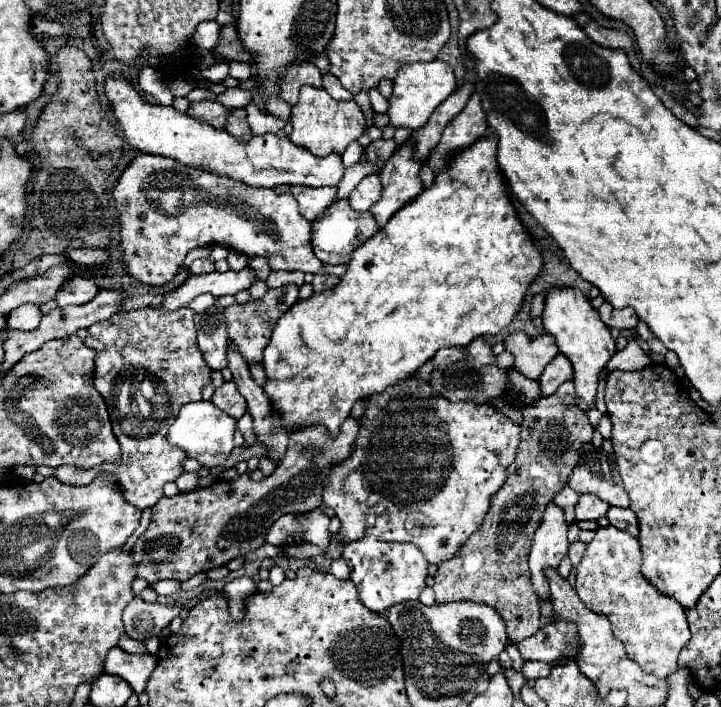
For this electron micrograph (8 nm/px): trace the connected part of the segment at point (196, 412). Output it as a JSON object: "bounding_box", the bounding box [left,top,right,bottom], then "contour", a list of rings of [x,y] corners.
{"bounding_box":[167,400,237,468],"contour":[[[207,400],[189,402],[179,410],[175,422],[169,428],[167,440],[169,440],[169,444],[181,448],[187,454],[187,458],[195,458],[203,468],[219,468],[227,462],[231,450],[235,448],[235,444],[233,444],[235,424],[237,424],[237,420],[233,416],[221,412],[215,404],[211,404]]]}

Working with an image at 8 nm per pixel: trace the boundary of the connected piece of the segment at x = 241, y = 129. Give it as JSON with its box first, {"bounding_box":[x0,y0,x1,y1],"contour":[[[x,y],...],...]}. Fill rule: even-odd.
{"bounding_box":[225,108,251,136],"contour":[[[239,108],[239,110],[237,110],[237,116],[229,116],[229,118],[227,118],[225,130],[227,130],[231,136],[251,136],[245,116],[247,116],[245,108]],[[241,110],[243,110],[243,112],[241,112]],[[239,112],[241,112],[241,114],[239,114]]]}

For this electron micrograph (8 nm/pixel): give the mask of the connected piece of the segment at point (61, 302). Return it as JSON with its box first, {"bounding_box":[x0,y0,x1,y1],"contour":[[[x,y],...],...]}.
{"bounding_box":[55,276,99,308],"contour":[[[71,276],[61,284],[61,288],[55,294],[55,302],[59,308],[71,306],[71,304],[85,304],[93,300],[93,296],[99,292],[97,284],[93,280],[85,280],[81,276]]]}

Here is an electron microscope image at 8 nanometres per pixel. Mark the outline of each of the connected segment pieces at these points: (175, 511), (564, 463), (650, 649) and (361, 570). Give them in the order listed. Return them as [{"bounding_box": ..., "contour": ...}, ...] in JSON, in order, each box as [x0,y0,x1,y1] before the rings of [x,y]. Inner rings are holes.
[{"bounding_box":[131,418,361,584],"contour":[[[361,418],[345,420],[337,440],[329,440],[329,436],[325,436],[325,428],[321,426],[305,428],[305,432],[293,432],[293,436],[289,436],[289,446],[283,460],[263,482],[255,482],[243,474],[235,482],[217,480],[209,488],[197,488],[171,498],[163,496],[151,508],[151,522],[137,538],[131,552],[137,564],[137,576],[149,584],[165,578],[189,580],[197,572],[223,566],[231,558],[247,554],[265,544],[267,528],[279,516],[323,508],[321,480],[335,464],[345,462],[353,454],[359,428]]]},{"bounding_box":[435,380,593,644],"contour":[[[567,380],[559,386],[559,390],[553,396],[547,396],[543,402],[539,400],[531,408],[523,412],[521,422],[521,442],[515,454],[515,460],[507,468],[507,480],[505,484],[493,494],[491,506],[485,514],[483,524],[477,528],[477,532],[467,540],[465,546],[459,548],[459,552],[451,558],[439,564],[439,572],[435,574],[435,602],[457,602],[457,600],[471,600],[479,604],[487,604],[499,612],[499,616],[505,620],[507,636],[513,644],[521,642],[527,636],[533,636],[539,626],[539,596],[533,590],[531,584],[531,572],[527,566],[527,558],[531,552],[533,532],[537,530],[537,524],[541,522],[545,504],[553,500],[553,496],[561,490],[561,484],[567,484],[569,472],[577,464],[577,450],[581,444],[591,442],[593,428],[587,418],[587,414],[575,404],[575,390],[573,382]],[[541,422],[547,424],[545,434],[541,436]]]},{"bounding_box":[575,524,691,678],"contour":[[[613,524],[597,528],[585,548],[585,556],[577,564],[575,588],[583,604],[609,618],[615,638],[623,642],[627,656],[645,672],[665,678],[677,670],[677,656],[691,638],[685,610],[677,600],[667,594],[663,596],[663,592],[641,574],[641,550],[635,536]]]},{"bounding_box":[341,538,429,612],"contour":[[[361,538],[349,542],[341,554],[351,570],[351,580],[359,590],[361,602],[373,610],[383,612],[389,606],[405,600],[417,600],[425,588],[429,562],[415,544],[409,542],[381,542],[375,538]]]}]

